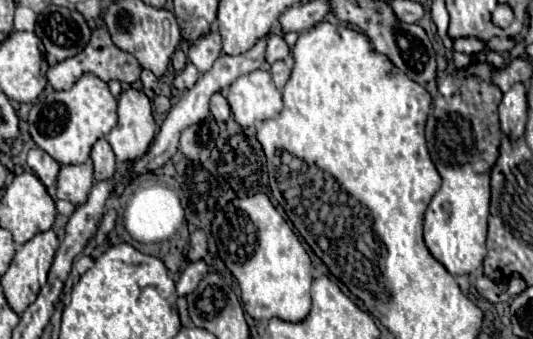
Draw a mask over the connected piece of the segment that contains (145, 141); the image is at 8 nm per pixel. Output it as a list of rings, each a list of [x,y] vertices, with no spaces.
[[[128,88],[118,98],[118,124],[106,136],[118,164],[132,162],[148,152],[156,134],[152,104],[148,96],[136,88]]]

